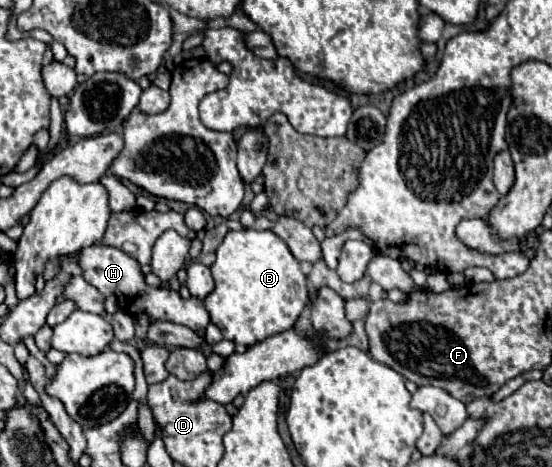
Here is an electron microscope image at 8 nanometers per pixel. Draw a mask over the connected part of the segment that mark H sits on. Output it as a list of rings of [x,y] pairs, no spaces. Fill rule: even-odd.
[[[94,244],[94,246],[82,248],[76,252],[76,260],[78,260],[78,266],[82,268],[82,278],[86,278],[86,282],[96,286],[104,298],[114,294],[120,310],[124,310],[130,316],[140,316],[140,312],[142,312],[148,316],[150,322],[168,320],[174,324],[184,324],[184,326],[194,328],[194,330],[204,330],[210,324],[208,312],[206,312],[200,298],[190,296],[188,300],[184,300],[180,296],[180,292],[176,292],[164,284],[158,288],[146,284],[144,274],[140,270],[140,264],[132,256],[128,256],[126,252],[122,252],[114,246],[104,246],[104,244],[96,246]],[[122,300],[124,300],[124,308],[122,308]]]

